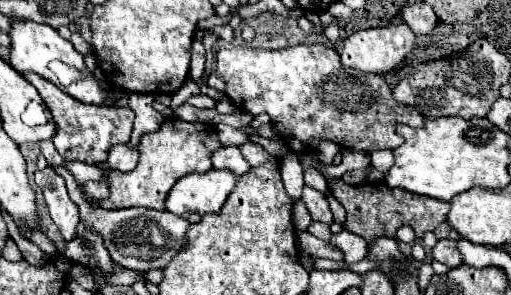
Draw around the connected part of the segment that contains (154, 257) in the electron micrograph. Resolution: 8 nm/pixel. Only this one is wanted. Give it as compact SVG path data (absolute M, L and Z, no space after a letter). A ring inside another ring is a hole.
M63 166L54 168L56 173L65 180L68 194L71 200L78 206L80 218L84 224L92 224L96 232L102 234L104 244L112 256L112 260L124 268L148 272L154 268L166 268L170 260L182 252L186 246L186 232L190 222L168 212L168 210L150 210L150 208L124 208L124 210L104 210L100 206L92 206L86 200L80 186L76 183L72 174Z

